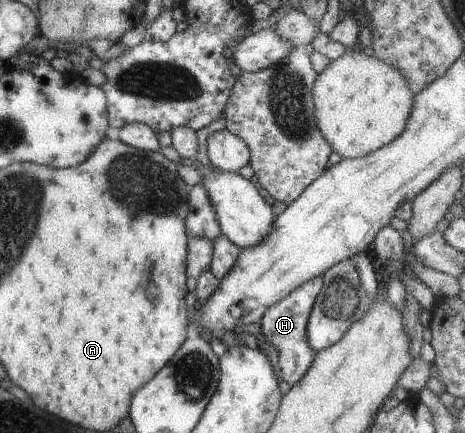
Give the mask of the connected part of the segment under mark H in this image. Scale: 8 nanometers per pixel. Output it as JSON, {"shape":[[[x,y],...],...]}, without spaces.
{"shape":[[[321,276],[302,282],[302,285],[287,293],[281,300],[275,301],[269,309],[266,308],[258,321],[263,337],[276,350],[281,381],[285,381],[289,386],[296,384],[306,373],[316,353],[308,345],[305,329],[310,310],[322,284]]]}

